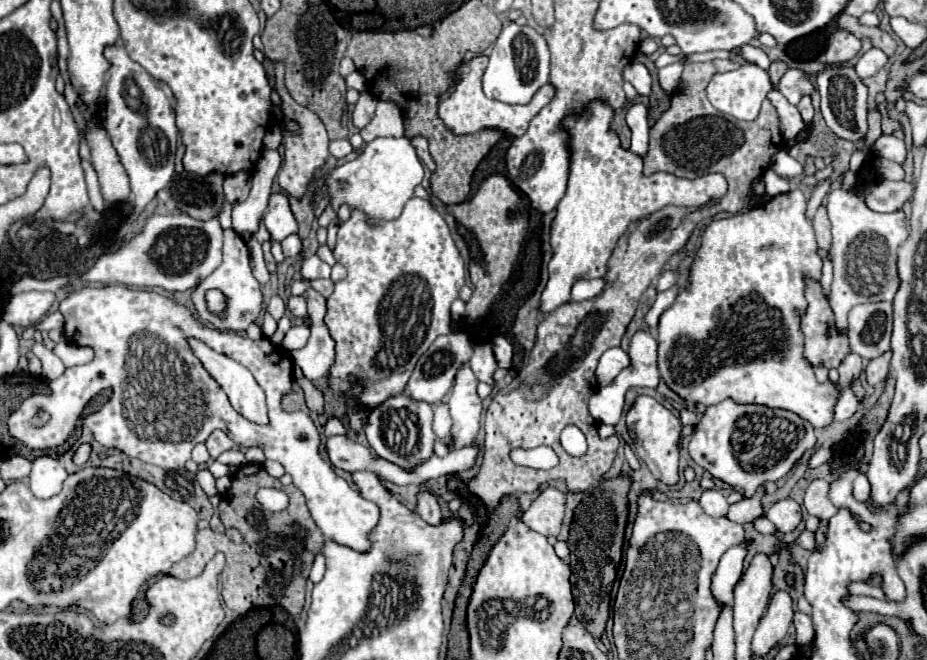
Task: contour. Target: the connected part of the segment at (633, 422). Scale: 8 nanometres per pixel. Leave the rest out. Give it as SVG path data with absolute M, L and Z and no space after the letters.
M638 396L626 416L626 424L630 434L634 436L634 450L650 468L652 476L666 486L678 484L678 458L680 458L680 420L656 402L652 396Z

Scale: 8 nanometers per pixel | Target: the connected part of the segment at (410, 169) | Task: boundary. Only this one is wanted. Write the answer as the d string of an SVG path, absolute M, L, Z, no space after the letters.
M376 138L364 146L360 156L334 168L326 176L326 190L330 190L334 210L348 202L352 208L364 210L370 218L394 220L400 216L404 204L414 196L414 188L420 186L422 180L424 166L418 160L410 138Z

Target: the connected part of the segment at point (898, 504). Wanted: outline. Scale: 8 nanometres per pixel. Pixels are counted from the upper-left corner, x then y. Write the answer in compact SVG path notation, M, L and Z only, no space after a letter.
M908 486L906 490L902 490L902 492L896 496L892 508L896 510L896 514L904 514L904 512L908 510L908 504L910 504L910 486Z

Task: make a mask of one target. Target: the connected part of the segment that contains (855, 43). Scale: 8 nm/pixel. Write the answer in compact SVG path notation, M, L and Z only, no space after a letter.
M836 30L828 42L826 64L828 66L846 64L860 52L860 46L862 46L862 42L854 34L844 34L844 30Z

